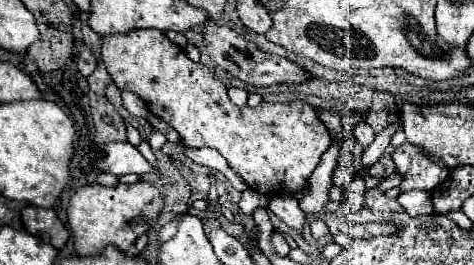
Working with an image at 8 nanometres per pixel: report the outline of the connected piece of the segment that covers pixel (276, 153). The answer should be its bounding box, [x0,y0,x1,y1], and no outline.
[102,29,332,197]

